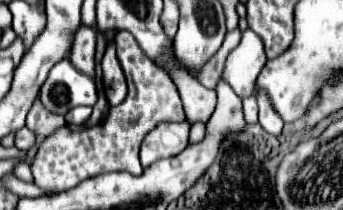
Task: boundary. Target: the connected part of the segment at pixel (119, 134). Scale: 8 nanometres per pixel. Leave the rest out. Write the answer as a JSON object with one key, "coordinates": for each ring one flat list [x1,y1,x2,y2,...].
{"coordinates":[[118,31,116,47,120,65,128,79,126,99,120,105,110,107,104,121,94,125,92,129,72,133,62,127,50,137,46,137,46,141,38,147,38,153,32,163,34,183,40,189,52,193,66,191,88,177,96,177,110,171,128,171,132,175,140,175,142,165,138,153,146,133,162,121,184,121,182,101,170,75,142,53,142,49,128,31]]}

